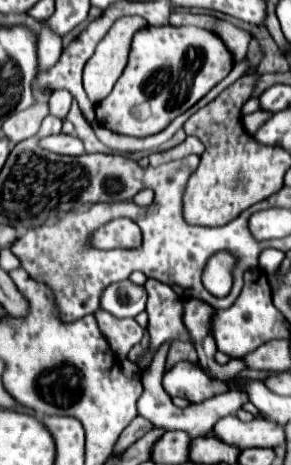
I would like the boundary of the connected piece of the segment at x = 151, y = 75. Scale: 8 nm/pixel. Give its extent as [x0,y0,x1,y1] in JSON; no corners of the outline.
[96,26,234,136]

